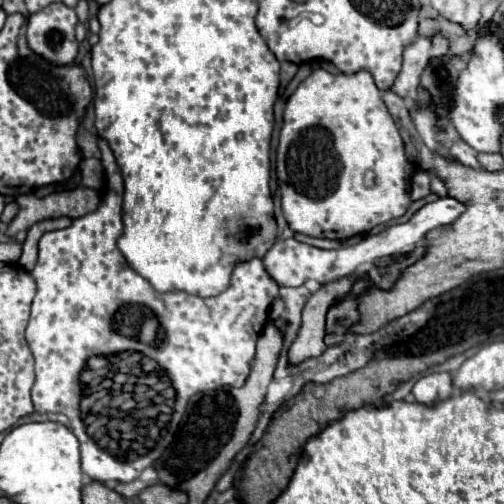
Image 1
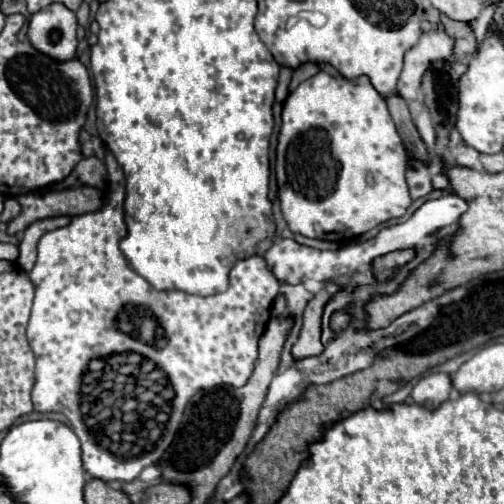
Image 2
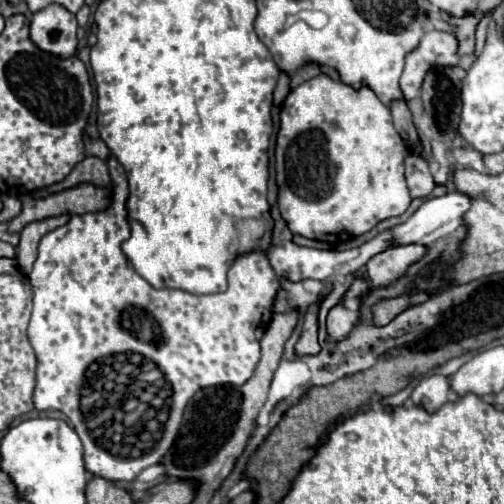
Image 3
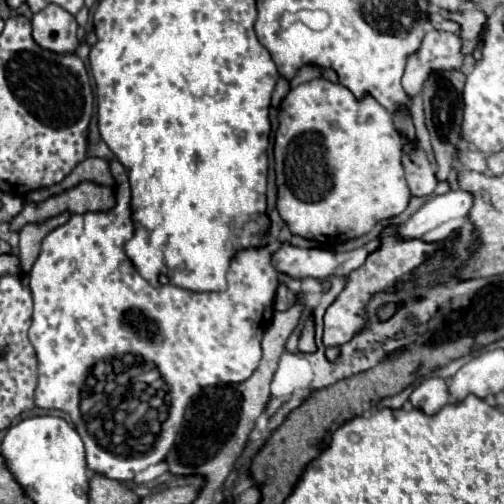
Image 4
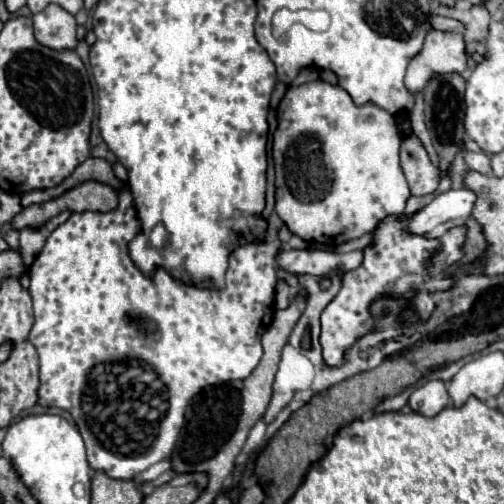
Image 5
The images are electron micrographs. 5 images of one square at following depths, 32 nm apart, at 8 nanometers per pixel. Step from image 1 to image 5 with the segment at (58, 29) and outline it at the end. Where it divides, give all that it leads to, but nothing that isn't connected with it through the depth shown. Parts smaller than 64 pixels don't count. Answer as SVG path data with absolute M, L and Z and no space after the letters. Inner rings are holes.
M50 4L42 12L34 14L34 36L40 44L52 50L74 50L76 40L76 20L70 12L58 4Z

